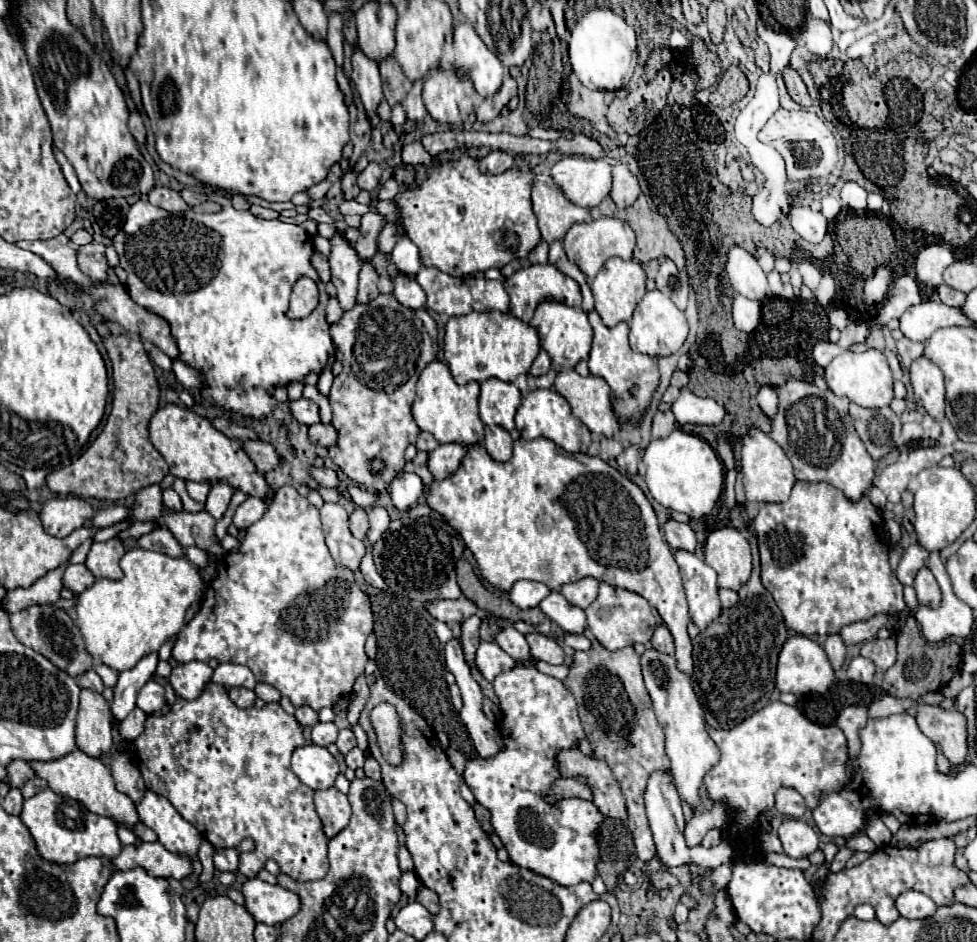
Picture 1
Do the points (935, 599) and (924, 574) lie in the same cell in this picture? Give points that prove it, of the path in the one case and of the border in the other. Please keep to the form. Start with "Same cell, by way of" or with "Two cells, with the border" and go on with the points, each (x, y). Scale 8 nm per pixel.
Same cell, by way of (922, 583)

